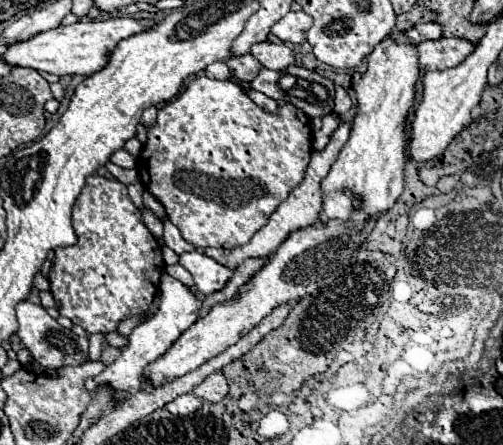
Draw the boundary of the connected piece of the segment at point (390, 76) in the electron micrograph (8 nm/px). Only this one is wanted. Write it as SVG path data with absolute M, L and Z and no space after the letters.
M384 39L380 41L374 51L368 55L368 69L356 83L356 115L352 121L350 137L344 143L336 163L332 165L328 177L322 181L322 191L324 191L324 203L320 211L320 221L326 219L346 219L352 209L352 199L344 195L344 189L354 191L362 199L362 207L366 213L372 217L382 215L398 197L402 195L402 185L404 185L404 163L406 163L406 121L408 113L414 105L414 95L416 95L416 81L420 79L420 63L418 63L418 51L416 45L400 45L394 39Z

